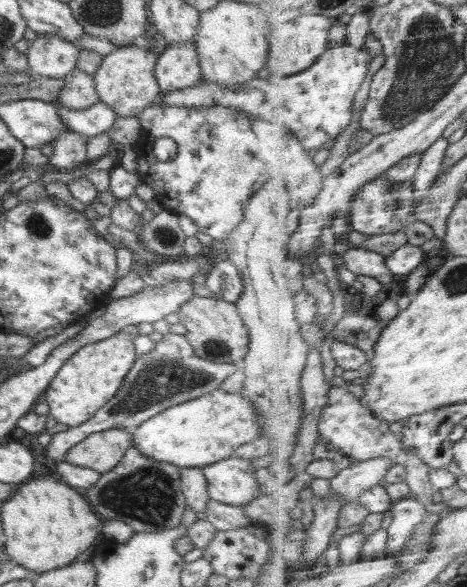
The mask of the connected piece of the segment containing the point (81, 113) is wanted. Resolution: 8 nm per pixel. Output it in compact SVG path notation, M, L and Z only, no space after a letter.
M59 100L52 101L52 105L60 114L61 120L68 129L86 138L104 134L116 121L117 115L105 103L98 102L88 106L88 109L68 109Z

